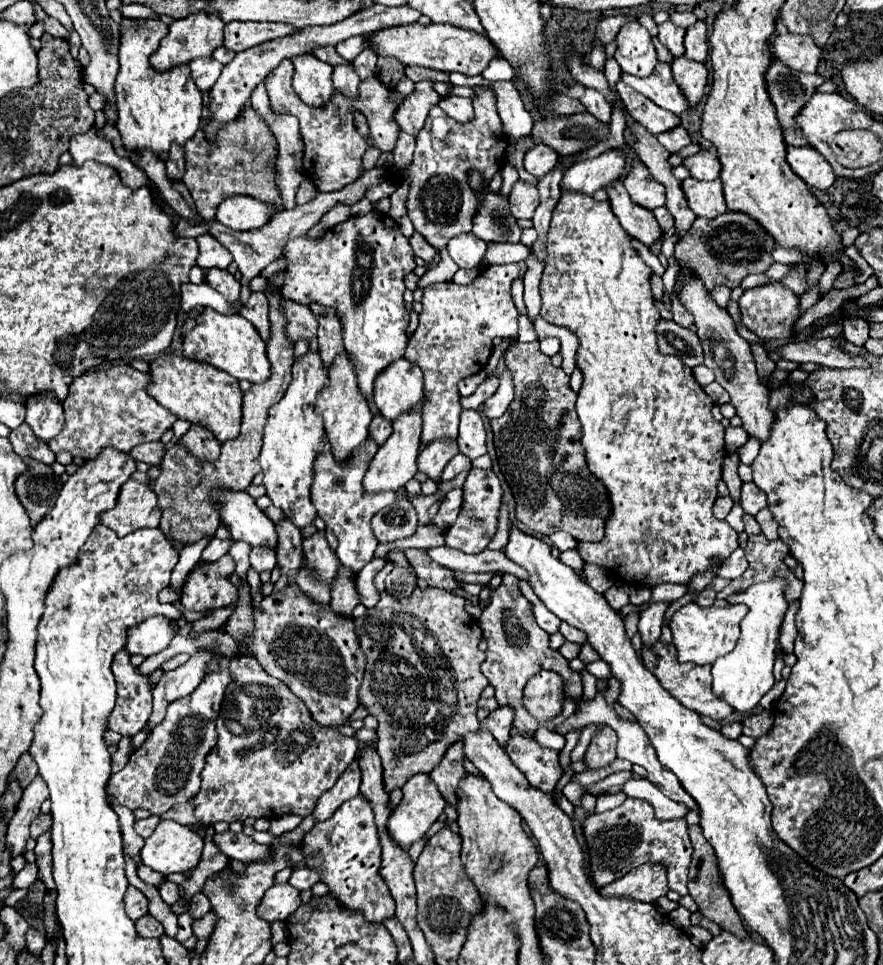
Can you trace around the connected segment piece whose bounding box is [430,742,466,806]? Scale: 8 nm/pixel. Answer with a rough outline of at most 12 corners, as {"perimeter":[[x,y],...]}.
{"perimeter":[[454,742],[446,750],[430,778],[442,796],[456,806],[454,788],[462,774],[462,744]]}

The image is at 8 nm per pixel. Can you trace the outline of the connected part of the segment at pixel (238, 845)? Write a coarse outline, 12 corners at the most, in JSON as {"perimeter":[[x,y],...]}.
{"perimeter":[[214,832],[216,848],[234,860],[266,860],[272,850],[244,832]]}

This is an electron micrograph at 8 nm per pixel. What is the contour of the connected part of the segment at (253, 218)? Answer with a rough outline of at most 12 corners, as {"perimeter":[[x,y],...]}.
{"perimeter":[[230,196],[216,220],[232,230],[256,230],[272,208],[250,196]]}

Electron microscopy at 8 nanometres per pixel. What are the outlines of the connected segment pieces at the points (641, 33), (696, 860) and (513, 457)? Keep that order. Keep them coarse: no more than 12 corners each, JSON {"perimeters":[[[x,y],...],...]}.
{"perimeters":[[[640,22],[616,36],[622,72],[646,78],[656,50]],[[696,824],[688,894],[722,930],[746,936],[712,846]],[[538,342],[510,344],[516,396],[492,420],[516,518],[600,542],[576,392]]]}

